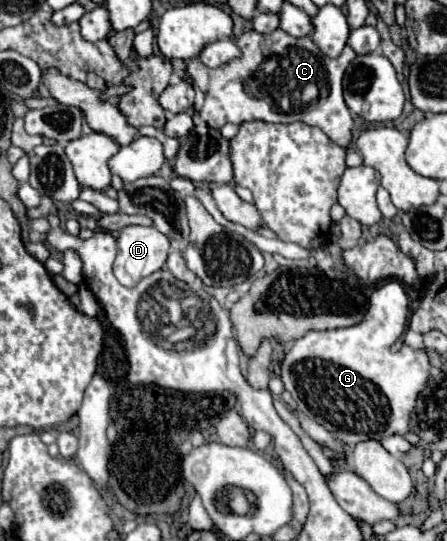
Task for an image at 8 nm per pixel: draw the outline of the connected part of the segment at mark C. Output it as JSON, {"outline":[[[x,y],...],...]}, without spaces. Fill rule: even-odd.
{"outline":[[[275,29],[269,35],[259,35],[257,31],[247,31],[239,37],[237,45],[241,47],[241,57],[233,59],[231,63],[219,67],[219,69],[207,69],[205,65],[193,65],[191,61],[185,67],[187,77],[191,79],[191,83],[197,87],[201,87],[201,91],[205,93],[205,103],[199,111],[199,117],[213,129],[221,129],[225,123],[235,123],[241,125],[245,121],[269,121],[269,123],[291,123],[291,121],[305,121],[307,125],[319,127],[333,143],[337,143],[339,147],[349,149],[351,145],[351,127],[353,127],[353,119],[349,113],[349,107],[343,101],[343,89],[341,89],[341,79],[343,79],[343,71],[347,69],[347,65],[357,57],[357,53],[347,45],[343,49],[343,53],[337,59],[327,59],[319,47],[315,47],[315,43],[309,37],[301,37],[295,39],[291,35],[287,35],[281,29]],[[197,67],[203,67],[203,75],[205,79],[199,83],[197,81]],[[251,97],[255,99],[263,99],[269,105],[251,105]]]}

